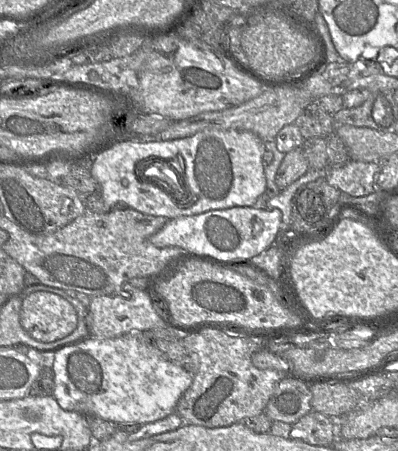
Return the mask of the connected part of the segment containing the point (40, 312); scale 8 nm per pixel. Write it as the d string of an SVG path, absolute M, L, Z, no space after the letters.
M36 291L24 298L20 322L34 339L53 342L68 336L76 329L78 314L75 307L62 296Z

